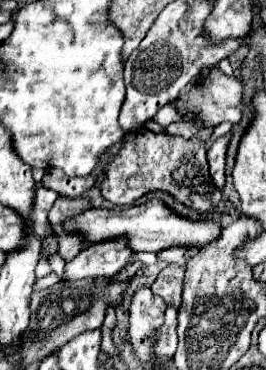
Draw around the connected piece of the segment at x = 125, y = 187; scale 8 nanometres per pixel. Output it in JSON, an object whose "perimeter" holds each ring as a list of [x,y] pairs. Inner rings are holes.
{"perimeter":[[[143,128],[133,130],[135,138],[125,142],[125,146],[117,152],[117,158],[109,162],[103,172],[101,196],[117,206],[131,206],[141,196],[161,190],[171,194],[177,202],[193,208],[197,214],[207,214],[217,208],[223,194],[217,186],[213,186],[207,150],[201,140],[187,140],[183,136],[171,134],[155,134]]]}

